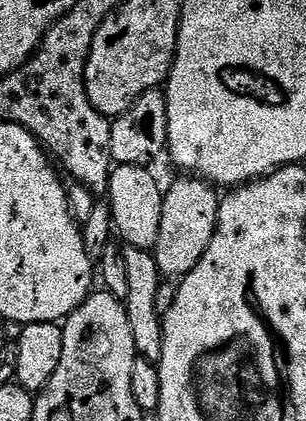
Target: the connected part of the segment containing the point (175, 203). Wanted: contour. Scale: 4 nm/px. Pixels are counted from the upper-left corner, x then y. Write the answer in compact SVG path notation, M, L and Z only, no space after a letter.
M199 176L180 177L184 178L164 190L162 228L154 247L154 257L160 273L168 280L185 278L198 264L198 260L206 256L206 248L210 248L220 211L221 195L213 183Z

